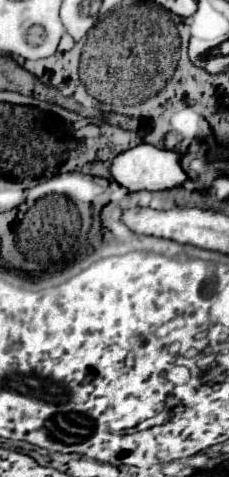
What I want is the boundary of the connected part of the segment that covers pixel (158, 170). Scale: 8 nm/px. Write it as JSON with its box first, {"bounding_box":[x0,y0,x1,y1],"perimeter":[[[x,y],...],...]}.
{"bounding_box":[112,145,188,191],"perimeter":[[[138,145],[130,151],[120,153],[114,161],[112,161],[112,175],[114,179],[126,187],[128,191],[140,191],[140,189],[148,189],[148,191],[164,191],[170,187],[176,187],[180,183],[184,183],[188,177],[180,167],[180,155],[174,151],[166,151],[166,149],[158,149],[154,145]]]}

